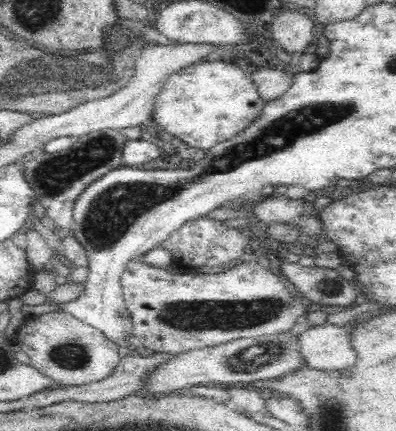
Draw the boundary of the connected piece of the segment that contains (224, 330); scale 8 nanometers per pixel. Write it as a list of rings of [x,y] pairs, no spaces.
[[[135,259],[125,264],[120,286],[133,336],[154,353],[172,355],[250,336],[286,333],[300,316],[308,313],[286,284],[258,262],[244,262],[226,272],[206,274],[152,267]]]

